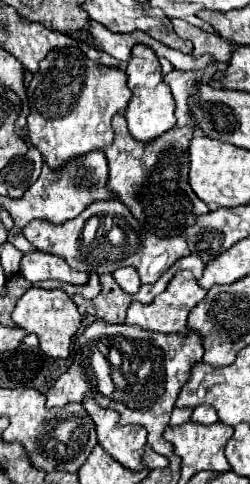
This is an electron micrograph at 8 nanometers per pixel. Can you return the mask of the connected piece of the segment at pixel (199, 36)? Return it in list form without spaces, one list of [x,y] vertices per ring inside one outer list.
[[[172,19],[172,25],[174,25],[174,31],[176,31],[178,37],[188,39],[188,41],[194,43],[192,57],[210,55],[218,63],[226,63],[230,59],[230,55],[232,55],[230,43],[224,41],[222,37],[218,37],[214,33],[206,33],[202,29],[196,29],[196,27],[192,27],[190,23],[186,23],[182,19]]]

